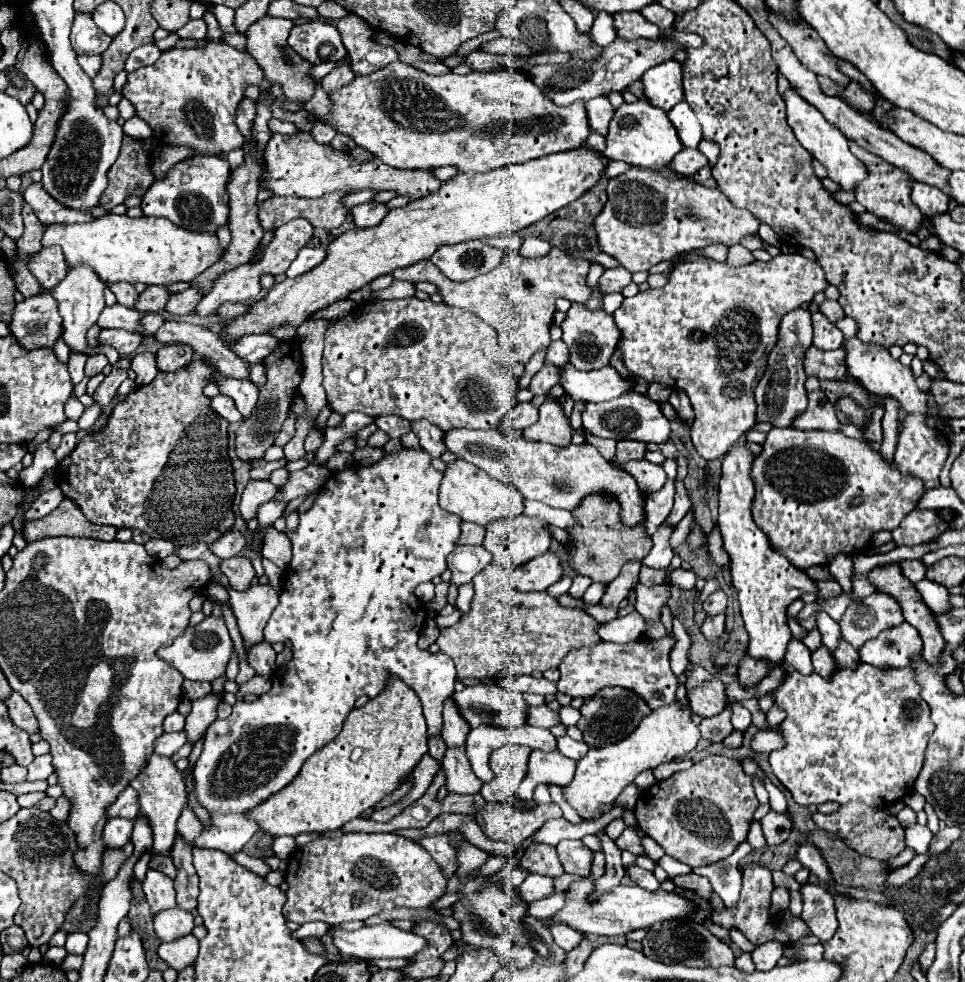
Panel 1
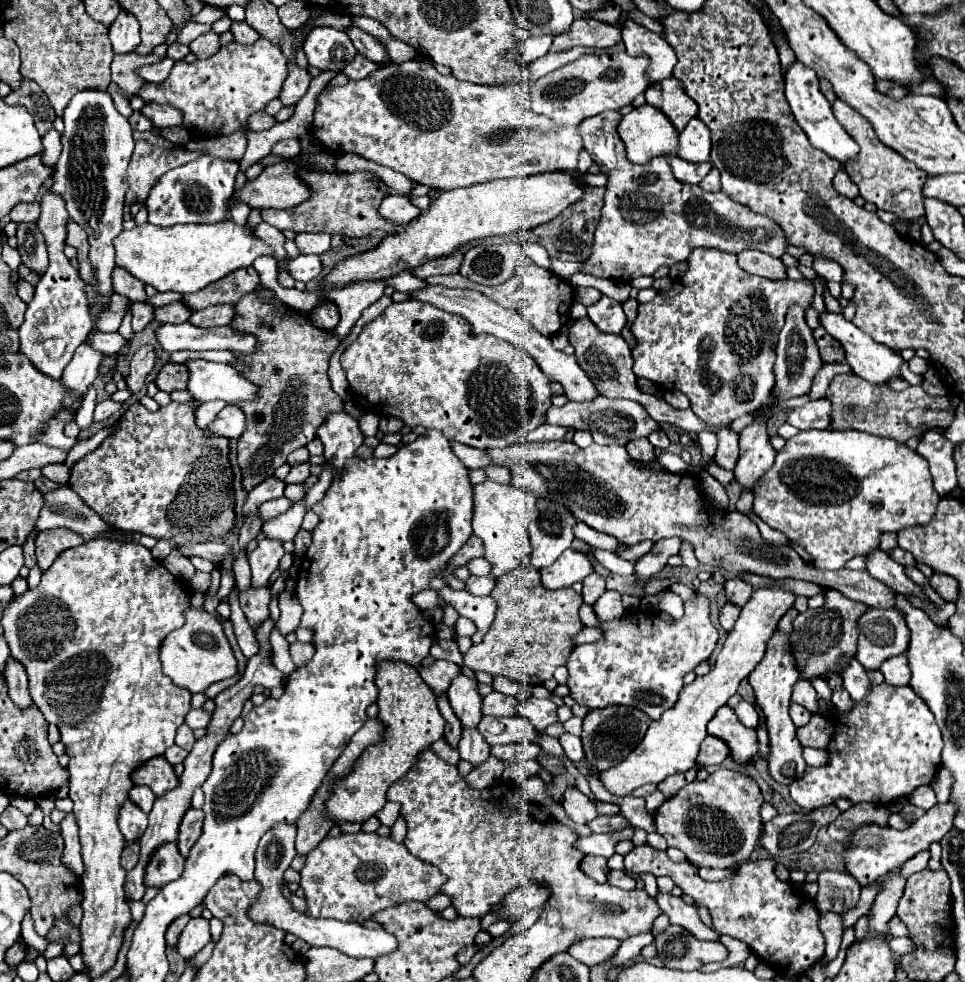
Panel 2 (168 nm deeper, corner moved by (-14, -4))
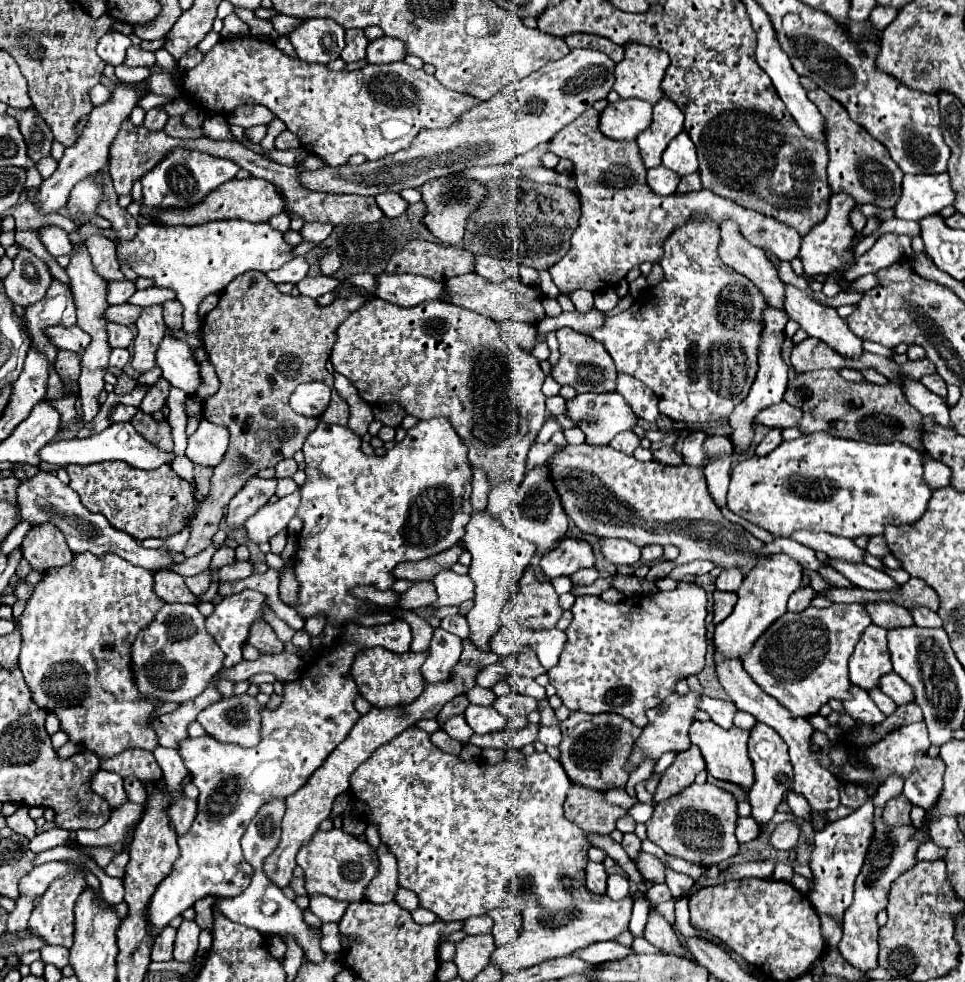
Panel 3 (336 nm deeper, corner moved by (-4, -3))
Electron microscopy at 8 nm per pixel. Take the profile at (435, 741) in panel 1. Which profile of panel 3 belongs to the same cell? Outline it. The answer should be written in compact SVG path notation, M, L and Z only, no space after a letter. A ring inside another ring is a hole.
M459 695L455 697L453 700L449 701L449 704L445 704L445 706L439 712L439 716L437 716L439 724L443 724L443 722L445 722L449 716L463 714L467 706L469 706L469 700L467 700L467 696Z

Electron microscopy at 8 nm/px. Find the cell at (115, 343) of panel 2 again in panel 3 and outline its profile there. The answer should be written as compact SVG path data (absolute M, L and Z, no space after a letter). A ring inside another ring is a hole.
M73 326L73 328L49 328L49 340L53 340L53 344L57 344L57 348L71 350L77 354L85 352L85 348L89 346L89 334L77 326Z

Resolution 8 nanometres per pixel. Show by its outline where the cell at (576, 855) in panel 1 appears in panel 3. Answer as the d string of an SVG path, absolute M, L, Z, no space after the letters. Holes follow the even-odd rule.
M589 862L585 872L587 872L587 888L589 888L589 892L593 892L593 894L605 894L607 872L605 872L603 864Z

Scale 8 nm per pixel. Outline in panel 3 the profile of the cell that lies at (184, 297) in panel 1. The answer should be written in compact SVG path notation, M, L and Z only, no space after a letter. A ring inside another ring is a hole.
M119 304L119 306L109 306L109 308L105 310L105 320L129 326L129 324L133 324L133 322L137 320L139 314L141 314L141 308L139 308L139 306Z

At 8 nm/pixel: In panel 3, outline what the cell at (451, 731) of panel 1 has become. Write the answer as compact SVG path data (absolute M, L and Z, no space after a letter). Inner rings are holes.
M435 628L433 640L429 646L429 656L423 664L425 682L441 682L453 674L453 666L459 662L463 652L463 640L445 632L443 628Z

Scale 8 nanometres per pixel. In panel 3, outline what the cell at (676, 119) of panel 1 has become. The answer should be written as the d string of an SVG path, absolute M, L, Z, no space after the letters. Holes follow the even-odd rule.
M687 132L677 134L677 138L673 138L669 142L667 150L663 152L663 166L673 170L681 178L699 170L697 152L695 152L693 142L689 140Z

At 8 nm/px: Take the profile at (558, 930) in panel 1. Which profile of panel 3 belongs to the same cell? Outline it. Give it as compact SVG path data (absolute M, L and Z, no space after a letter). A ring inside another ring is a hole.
M599 942L599 944L591 944L583 950L577 950L573 956L579 956L581 960L589 962L589 964L601 964L601 962L613 962L613 960L623 960L625 956L635 954L633 948L627 948L623 944L615 942Z

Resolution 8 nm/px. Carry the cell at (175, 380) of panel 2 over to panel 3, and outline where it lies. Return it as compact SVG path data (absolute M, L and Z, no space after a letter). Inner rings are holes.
M159 378L157 384L149 386L149 392L147 392L147 396L143 398L143 402L141 402L139 408L141 408L145 414L153 414L153 412L157 412L157 410L161 410L161 408L165 406L167 396L169 396L169 382L167 382L165 378Z

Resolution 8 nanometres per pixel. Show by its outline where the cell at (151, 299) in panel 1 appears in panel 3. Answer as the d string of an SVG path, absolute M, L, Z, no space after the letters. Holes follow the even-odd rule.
M109 324L109 348L129 348L133 334L123 324Z

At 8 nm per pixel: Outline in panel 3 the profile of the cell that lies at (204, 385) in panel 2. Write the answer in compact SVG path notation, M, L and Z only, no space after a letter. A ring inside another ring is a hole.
M165 336L157 350L157 364L169 384L185 390L189 396L195 394L199 386L199 364L193 360L191 348L187 344Z

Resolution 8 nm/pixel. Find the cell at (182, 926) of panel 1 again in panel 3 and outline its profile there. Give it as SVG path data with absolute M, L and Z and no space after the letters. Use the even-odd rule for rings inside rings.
M183 920L181 926L177 928L177 938L175 938L175 954L173 958L177 962L189 962L197 956L197 946L199 946L199 926L195 920Z

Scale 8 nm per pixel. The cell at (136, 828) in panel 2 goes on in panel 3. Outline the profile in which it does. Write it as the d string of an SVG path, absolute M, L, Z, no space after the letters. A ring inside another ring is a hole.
M97 770L97 776L93 776L91 780L91 788L95 794L103 796L111 808L117 808L127 802L127 794L123 790L123 778L113 772Z

